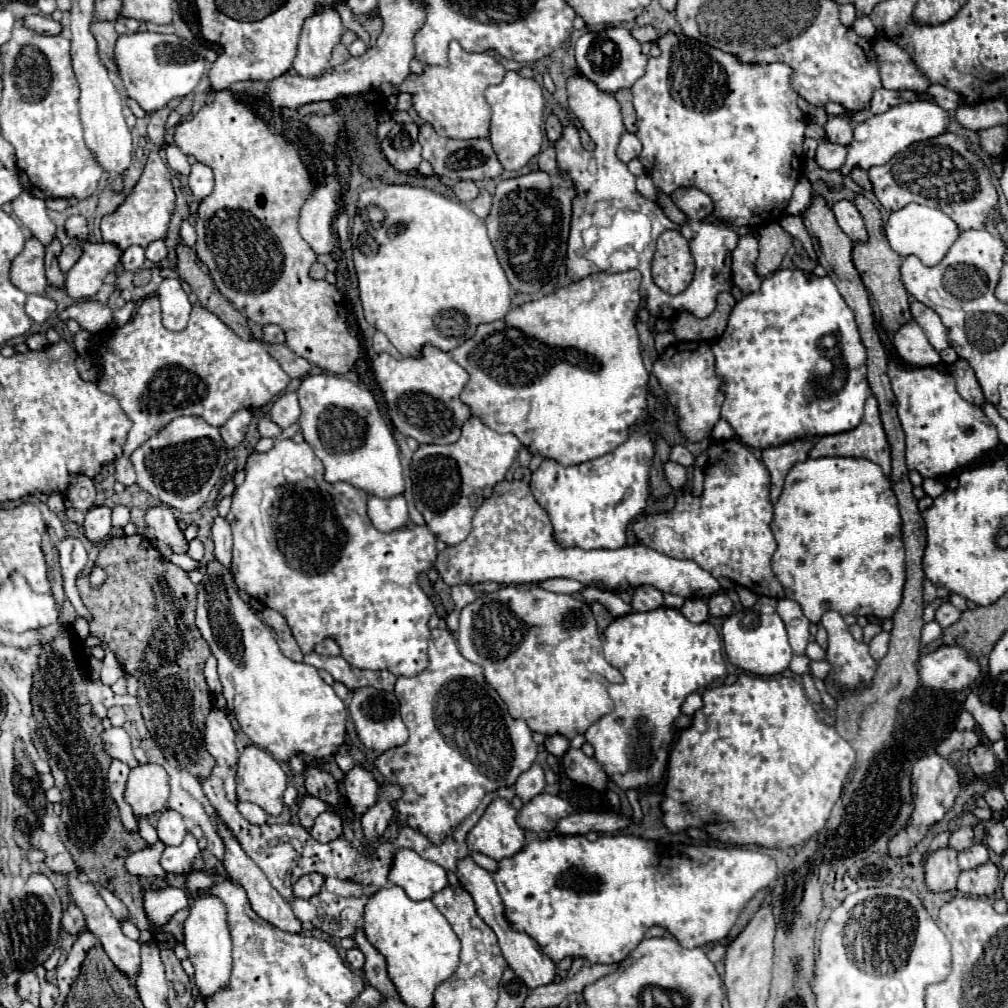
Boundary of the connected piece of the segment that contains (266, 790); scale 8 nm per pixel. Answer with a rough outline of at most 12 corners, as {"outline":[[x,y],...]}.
{"outline":[[244,747],[236,763],[240,801],[280,815],[286,773],[268,751]]}

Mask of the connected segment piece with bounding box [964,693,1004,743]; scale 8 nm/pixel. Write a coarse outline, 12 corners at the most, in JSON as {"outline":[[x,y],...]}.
{"outline":[[974,693],[964,703],[994,743],[1004,737],[1000,711],[986,707]]}

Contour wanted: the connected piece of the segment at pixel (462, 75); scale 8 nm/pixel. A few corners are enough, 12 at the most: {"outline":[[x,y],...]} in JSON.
{"outline":[[450,41],[384,95],[410,93],[420,119],[450,139],[488,137],[484,89],[504,79],[488,53]]}

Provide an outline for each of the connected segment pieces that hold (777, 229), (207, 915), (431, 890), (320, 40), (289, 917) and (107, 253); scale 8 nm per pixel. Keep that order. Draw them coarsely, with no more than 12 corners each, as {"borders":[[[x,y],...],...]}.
{"borders":[[[778,225],[758,229],[756,275],[780,269],[792,237]],[[190,901],[184,947],[198,993],[228,985],[232,937],[224,901]],[[412,849],[392,857],[388,881],[412,901],[448,885],[440,865]],[[332,7],[304,21],[292,67],[302,77],[326,71],[344,27]],[[222,821],[222,865],[252,909],[282,931],[300,933],[288,901],[270,885]],[[82,243],[82,257],[66,273],[74,301],[90,299],[114,271],[120,249]]]}

